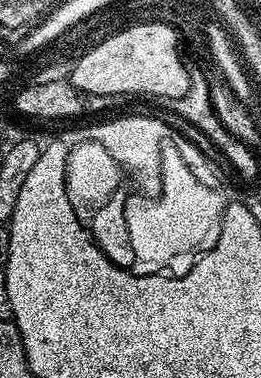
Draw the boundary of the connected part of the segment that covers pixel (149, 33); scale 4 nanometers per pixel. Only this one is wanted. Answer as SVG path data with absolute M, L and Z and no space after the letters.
M139 25L137 31L115 33L114 39L109 39L105 47L91 49L87 57L82 57L80 65L73 63L75 85L79 85L87 95L158 95L162 101L182 98L189 92L190 68L186 60L179 57L178 46L173 39L173 31L165 31L159 25Z

